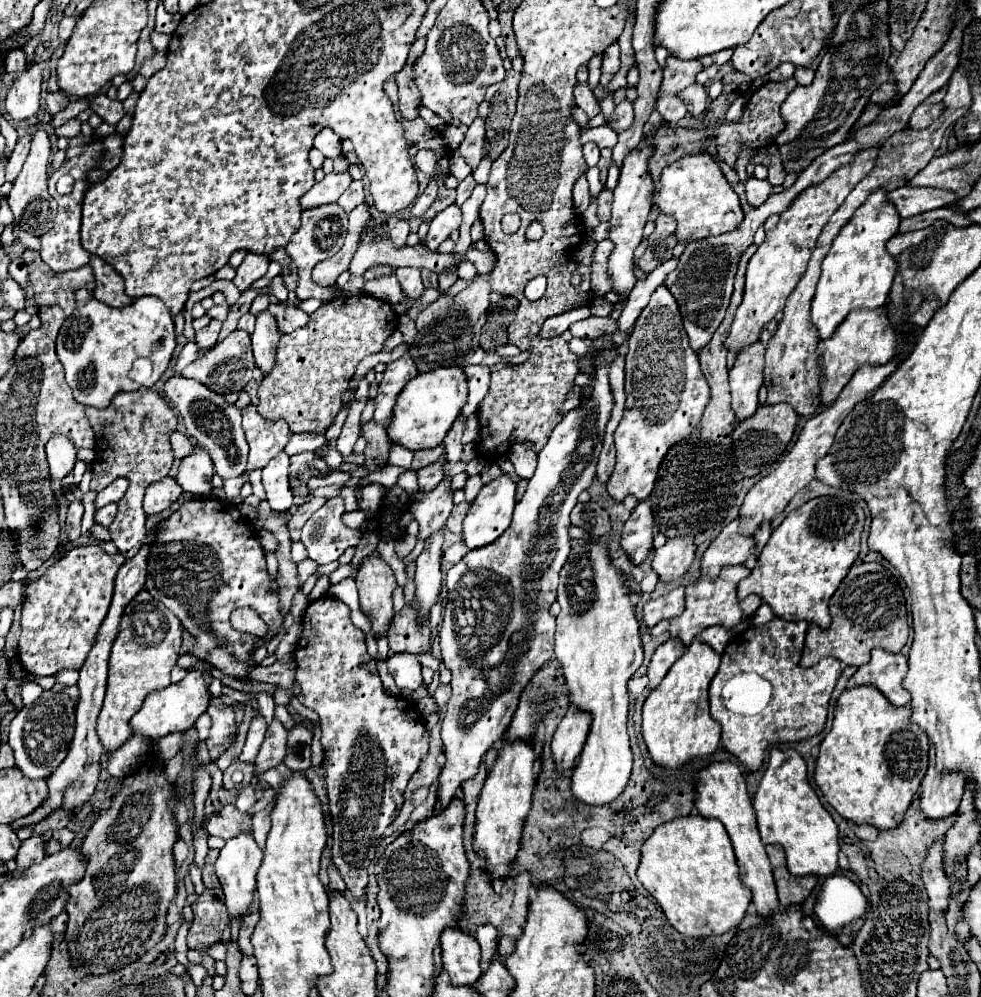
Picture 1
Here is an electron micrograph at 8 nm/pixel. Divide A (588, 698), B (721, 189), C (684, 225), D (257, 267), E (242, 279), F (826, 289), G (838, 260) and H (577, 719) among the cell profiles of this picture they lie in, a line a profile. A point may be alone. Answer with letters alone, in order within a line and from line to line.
A
B C
D E
F G
H

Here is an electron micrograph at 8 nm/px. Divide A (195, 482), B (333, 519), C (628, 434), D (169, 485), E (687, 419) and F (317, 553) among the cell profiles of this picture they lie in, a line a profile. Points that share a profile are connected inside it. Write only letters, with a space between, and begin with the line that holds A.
A
B F
C E
D

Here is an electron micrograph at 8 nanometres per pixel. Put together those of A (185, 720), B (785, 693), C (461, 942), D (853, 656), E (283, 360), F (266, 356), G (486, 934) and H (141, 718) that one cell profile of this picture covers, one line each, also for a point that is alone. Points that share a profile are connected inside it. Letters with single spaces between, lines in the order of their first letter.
A H
B
C
D
E
F
G

